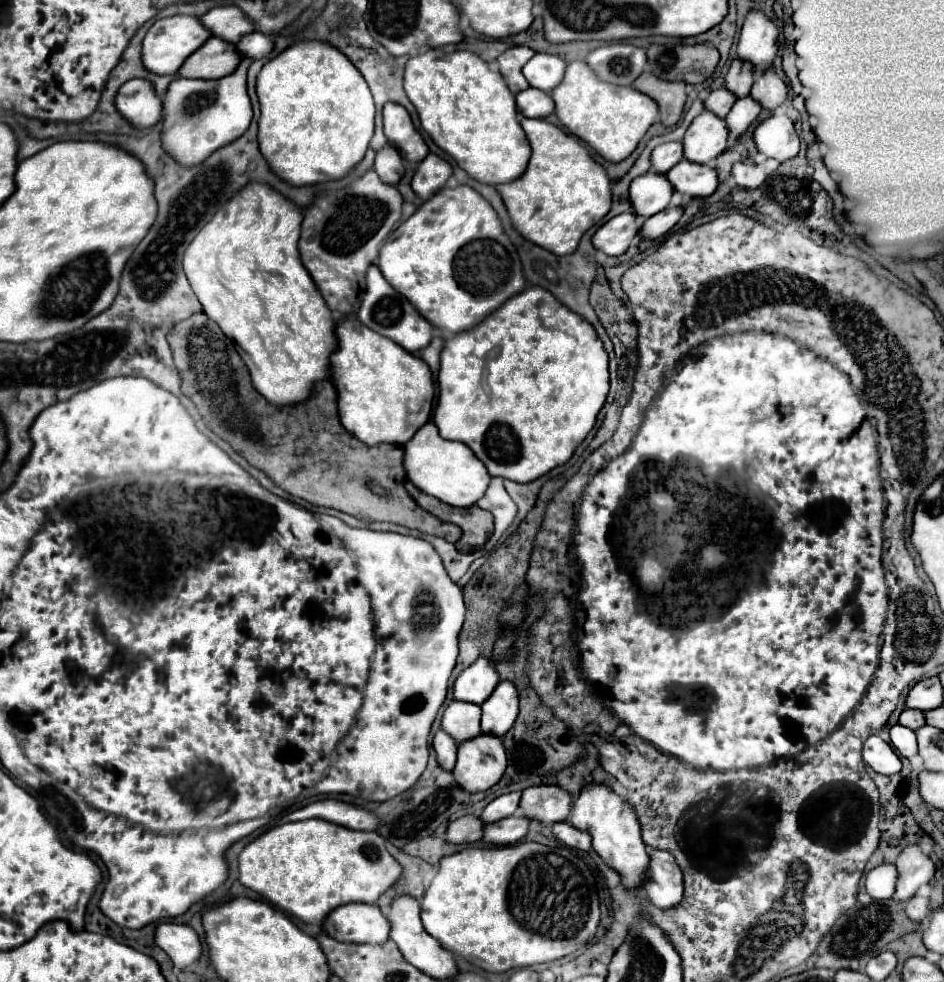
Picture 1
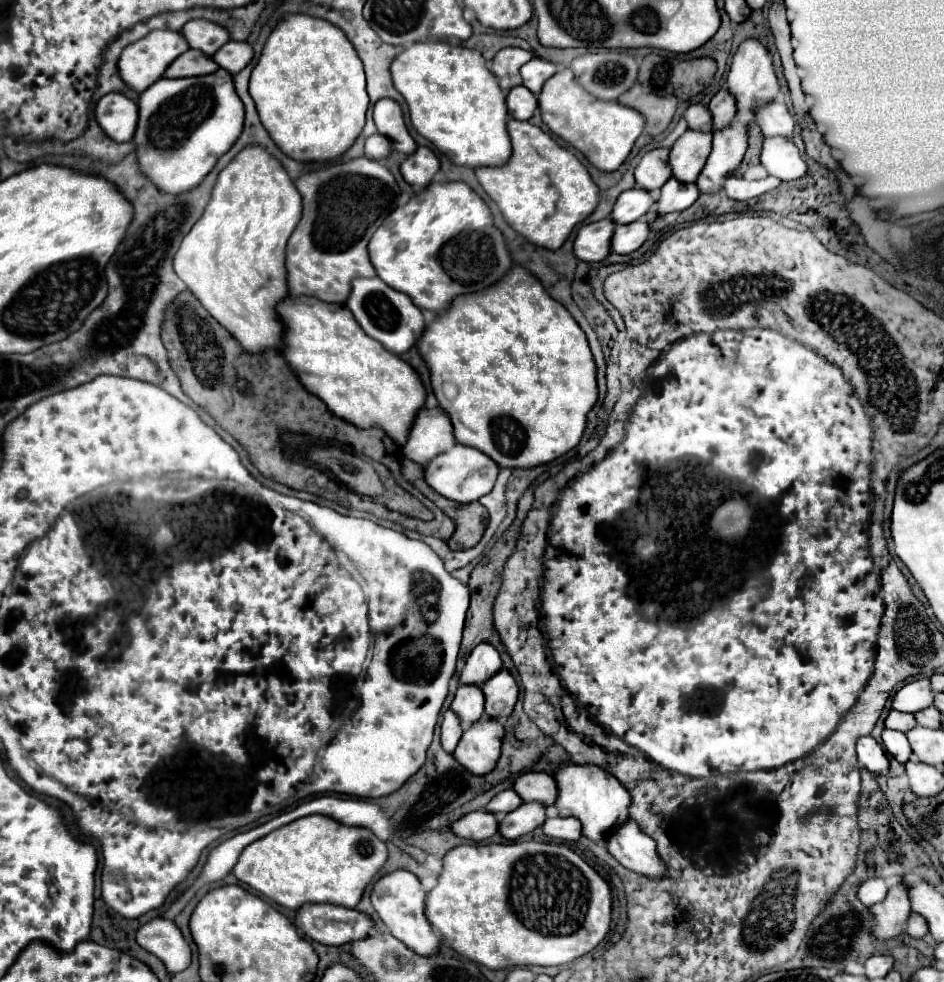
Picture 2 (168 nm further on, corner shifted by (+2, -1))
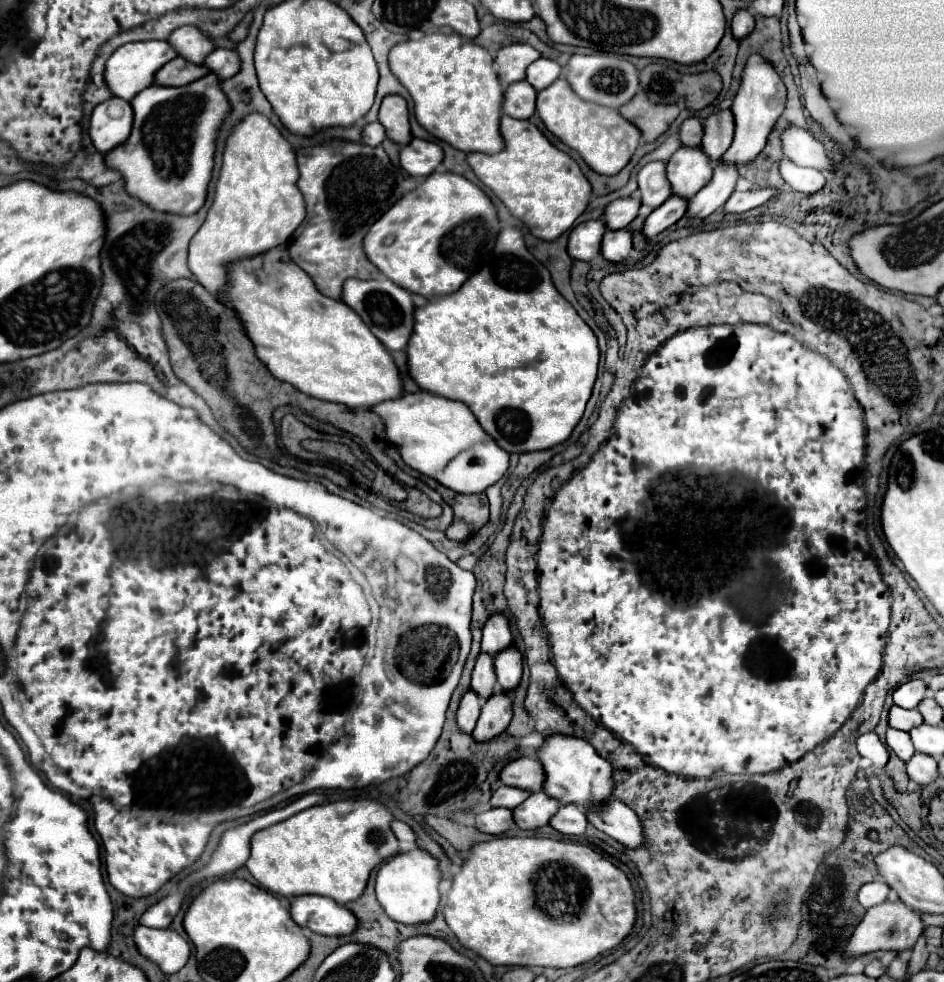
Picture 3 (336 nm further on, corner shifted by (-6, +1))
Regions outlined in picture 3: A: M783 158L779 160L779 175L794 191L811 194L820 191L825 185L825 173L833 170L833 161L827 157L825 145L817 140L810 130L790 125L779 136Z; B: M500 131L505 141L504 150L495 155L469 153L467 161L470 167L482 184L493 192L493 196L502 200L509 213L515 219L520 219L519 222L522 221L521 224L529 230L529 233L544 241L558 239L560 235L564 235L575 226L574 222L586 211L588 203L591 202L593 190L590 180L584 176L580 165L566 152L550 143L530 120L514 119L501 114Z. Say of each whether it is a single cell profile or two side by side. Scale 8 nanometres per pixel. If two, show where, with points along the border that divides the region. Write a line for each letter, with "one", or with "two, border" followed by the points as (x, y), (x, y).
A: two, border (783, 156), (785, 155), (797, 164), (818, 168), (824, 173)
B: one

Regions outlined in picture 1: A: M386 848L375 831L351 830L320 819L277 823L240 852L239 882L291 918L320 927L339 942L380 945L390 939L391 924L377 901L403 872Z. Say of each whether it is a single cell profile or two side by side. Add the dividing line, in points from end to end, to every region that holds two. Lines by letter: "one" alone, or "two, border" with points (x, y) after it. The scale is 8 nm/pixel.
A: two, border (376, 903), (362, 901), (343, 903), (334, 908), (325, 917), (322, 927)

